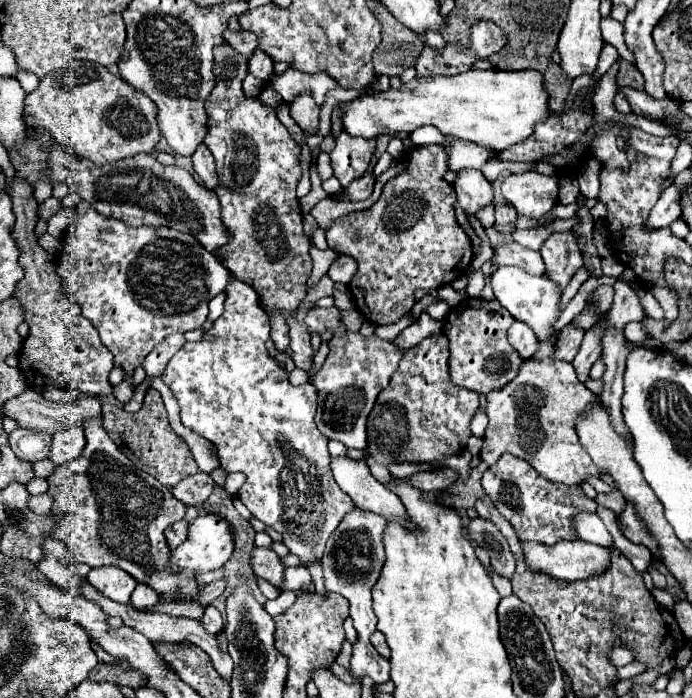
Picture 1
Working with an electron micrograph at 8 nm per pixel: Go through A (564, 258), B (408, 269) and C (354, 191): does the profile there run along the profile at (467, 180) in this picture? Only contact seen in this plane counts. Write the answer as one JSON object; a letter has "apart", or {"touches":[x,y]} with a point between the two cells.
{"A":"apart","B":{"touches":[455,191]},"C":"apart"}

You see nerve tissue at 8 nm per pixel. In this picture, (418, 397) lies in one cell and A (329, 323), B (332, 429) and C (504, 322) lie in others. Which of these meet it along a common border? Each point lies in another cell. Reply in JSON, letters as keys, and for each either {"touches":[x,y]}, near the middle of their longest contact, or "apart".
{"A":"apart","B":{"touches":[377,396]},"C":{"touches":[448,368]}}

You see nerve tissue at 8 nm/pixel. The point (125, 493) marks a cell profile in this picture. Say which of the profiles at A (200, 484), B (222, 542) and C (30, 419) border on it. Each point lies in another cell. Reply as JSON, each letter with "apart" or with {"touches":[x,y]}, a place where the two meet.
{"A":{"touches":[177,498]},"B":{"touches":[178,569]},"C":{"touches":[92,419]}}

